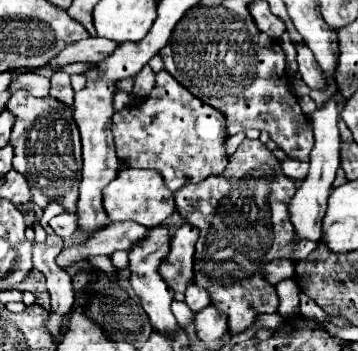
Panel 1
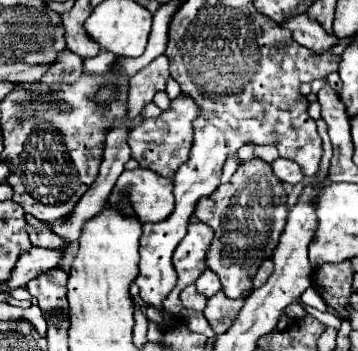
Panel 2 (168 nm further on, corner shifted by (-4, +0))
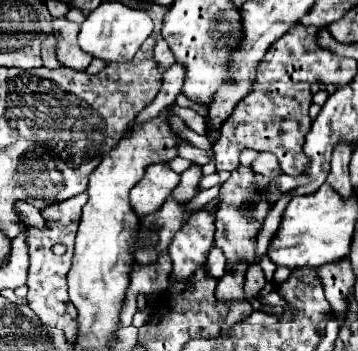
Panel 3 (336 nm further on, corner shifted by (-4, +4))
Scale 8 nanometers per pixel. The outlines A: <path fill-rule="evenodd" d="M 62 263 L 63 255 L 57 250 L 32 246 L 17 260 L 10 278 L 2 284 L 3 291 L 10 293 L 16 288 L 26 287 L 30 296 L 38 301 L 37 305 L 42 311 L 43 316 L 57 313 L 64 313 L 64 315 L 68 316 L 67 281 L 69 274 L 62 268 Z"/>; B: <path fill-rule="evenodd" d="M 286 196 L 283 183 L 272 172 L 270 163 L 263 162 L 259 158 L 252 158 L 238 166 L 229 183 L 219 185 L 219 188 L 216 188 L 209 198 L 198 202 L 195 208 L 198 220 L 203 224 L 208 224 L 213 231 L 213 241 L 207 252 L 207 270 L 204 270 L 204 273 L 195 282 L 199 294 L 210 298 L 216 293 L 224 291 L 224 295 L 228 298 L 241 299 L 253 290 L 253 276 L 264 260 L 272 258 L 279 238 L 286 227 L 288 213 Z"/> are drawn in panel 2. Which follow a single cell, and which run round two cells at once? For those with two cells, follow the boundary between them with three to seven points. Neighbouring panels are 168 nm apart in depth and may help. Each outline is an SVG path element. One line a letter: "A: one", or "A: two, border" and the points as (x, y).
A: two, border (61, 264), (56, 264), (40, 272), (26, 286)
B: two, border (207, 268), (209, 267), (219, 278), (222, 290)

